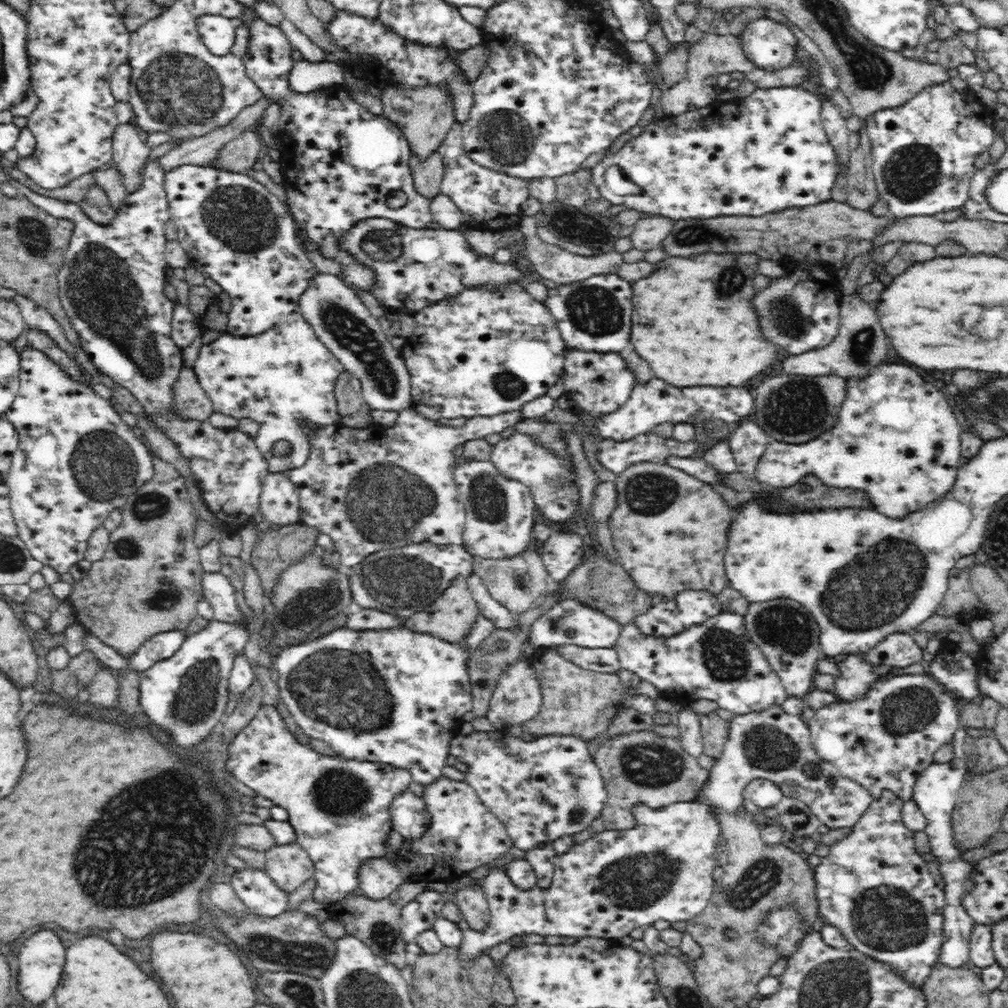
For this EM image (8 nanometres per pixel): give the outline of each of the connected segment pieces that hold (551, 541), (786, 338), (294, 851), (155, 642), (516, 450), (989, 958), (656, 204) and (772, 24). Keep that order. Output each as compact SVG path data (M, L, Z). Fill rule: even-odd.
M553 532L540 544L540 552L548 572L560 580L568 576L582 560L582 538L576 533Z
M820 259L800 261L786 275L770 277L768 286L750 298L752 312L758 318L760 336L778 348L780 358L821 349L838 334L843 296L839 273L836 266Z
M298 843L278 845L265 853L266 874L288 892L296 890L316 875L316 863Z
M182 631L165 632L152 636L151 640L142 644L136 652L126 655L104 645L91 633L86 632L85 634L85 646L96 651L96 655L100 657L104 666L108 666L113 670L134 672L135 674L150 670L154 664L168 660L176 653L184 640L185 635Z
M516 430L511 436L494 445L494 454L490 460L502 471L504 476L525 484L533 496L536 506L540 507L547 522L574 521L576 514L582 512L582 493L576 471L576 462L572 452L566 448L566 454L558 454L552 446L544 446L534 433Z
M980 923L972 930L969 942L970 964L978 971L997 962L992 940L994 940L994 925Z
M757 88L754 94L744 101L726 102L726 104L715 104L707 110L697 109L688 111L680 116L665 117L656 119L653 123L646 126L643 136L640 139L632 139L626 143L618 152L608 154L591 169L592 184L601 192L601 195L608 199L612 204L624 204L626 208L640 210L646 214L662 214L676 220L684 219L715 219L719 216L764 216L764 214L776 213L790 208L808 208L808 206L818 206L826 201L832 201L834 188L838 186L838 180L845 178L847 173L847 162L843 162L838 149L832 145L825 134L821 120L821 97L808 92L803 88ZM618 166L624 178L640 188L639 194L615 194L609 191L604 174L608 168Z
M762 17L750 21L738 36L745 58L751 65L760 71L780 72L798 63L798 48L800 40L796 38L787 25L776 22L769 17Z

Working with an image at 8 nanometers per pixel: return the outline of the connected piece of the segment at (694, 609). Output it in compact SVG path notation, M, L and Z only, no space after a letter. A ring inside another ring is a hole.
M682 590L655 606L635 622L643 633L669 637L686 632L723 612L718 595L708 590Z

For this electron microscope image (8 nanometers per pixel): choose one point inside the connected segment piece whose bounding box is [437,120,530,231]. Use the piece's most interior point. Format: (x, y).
(487, 199)

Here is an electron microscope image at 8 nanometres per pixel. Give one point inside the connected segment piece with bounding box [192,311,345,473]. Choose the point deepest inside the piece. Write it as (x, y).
(285, 378)

